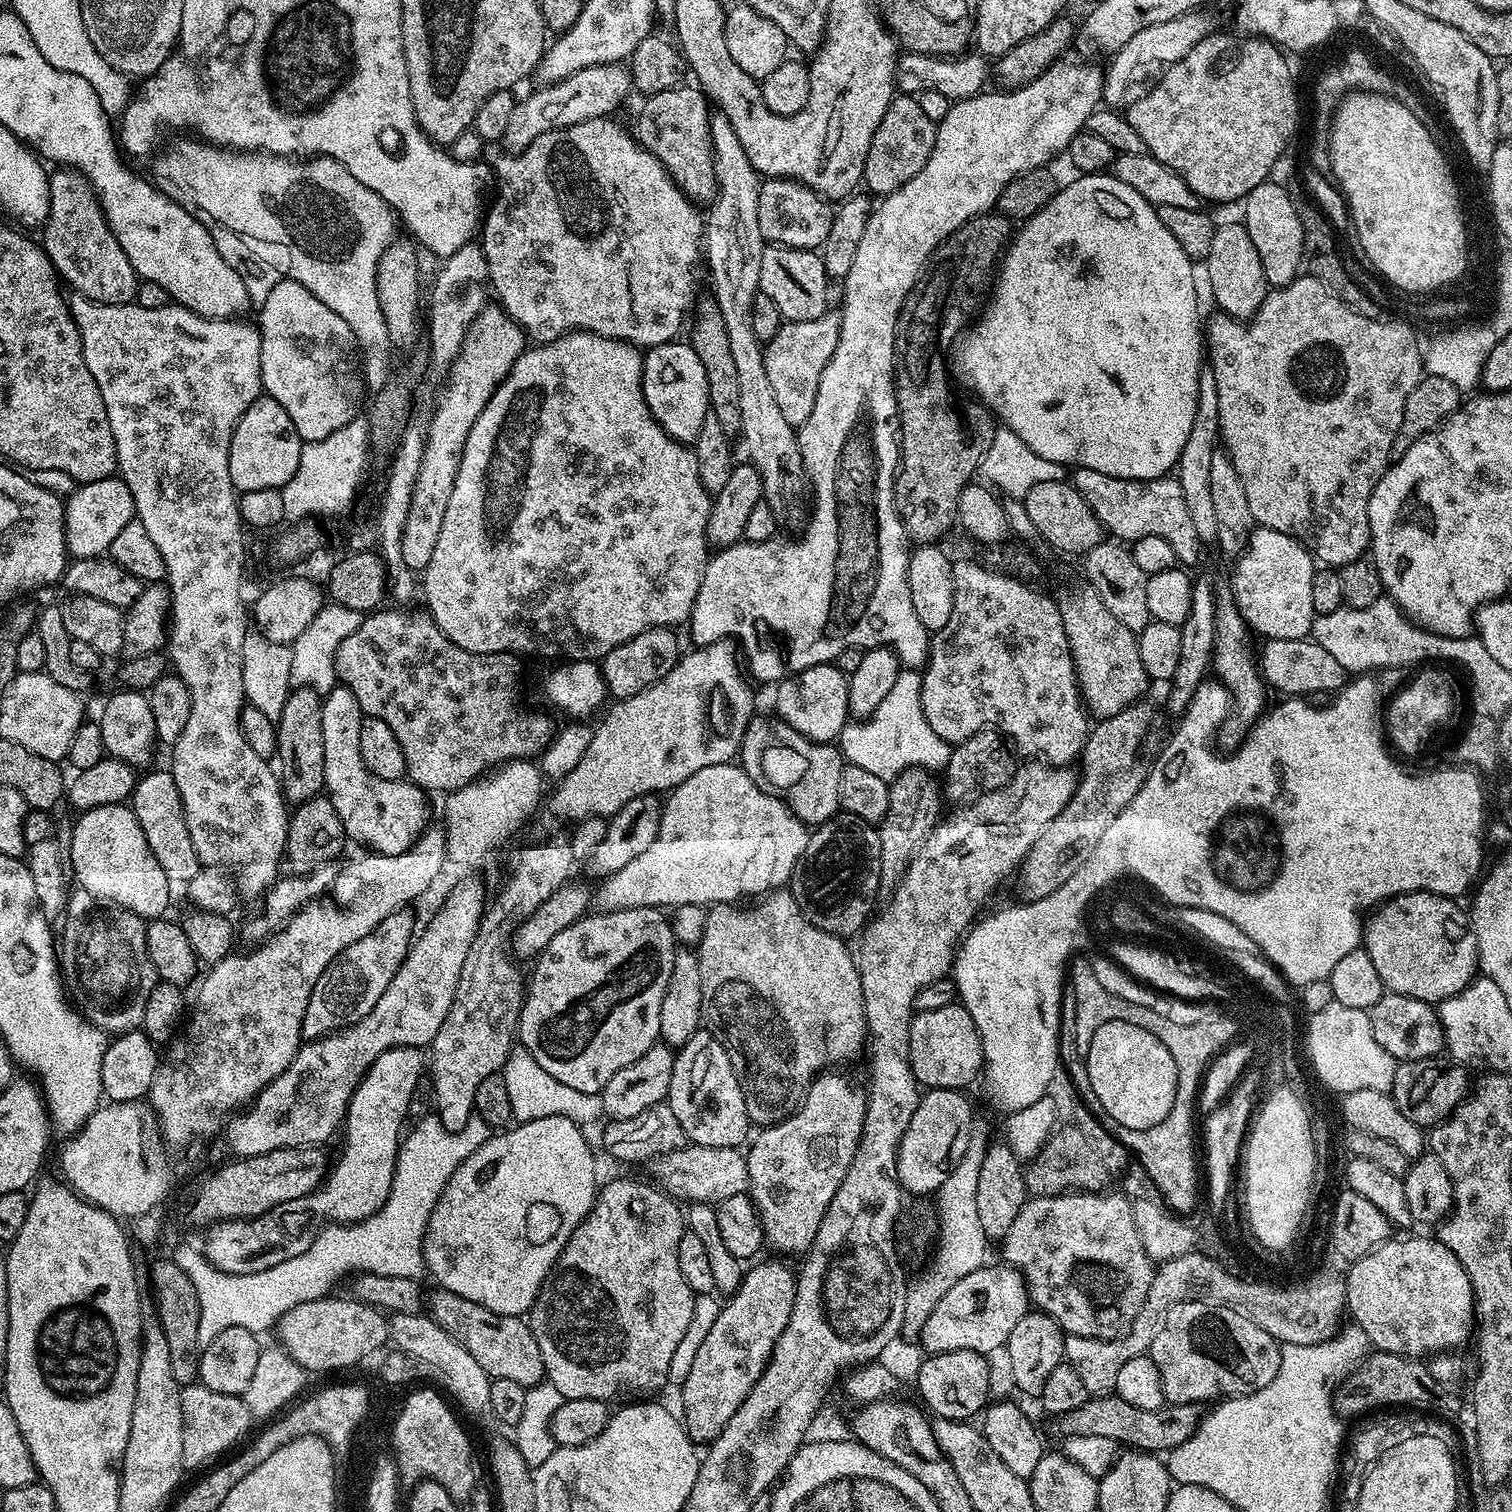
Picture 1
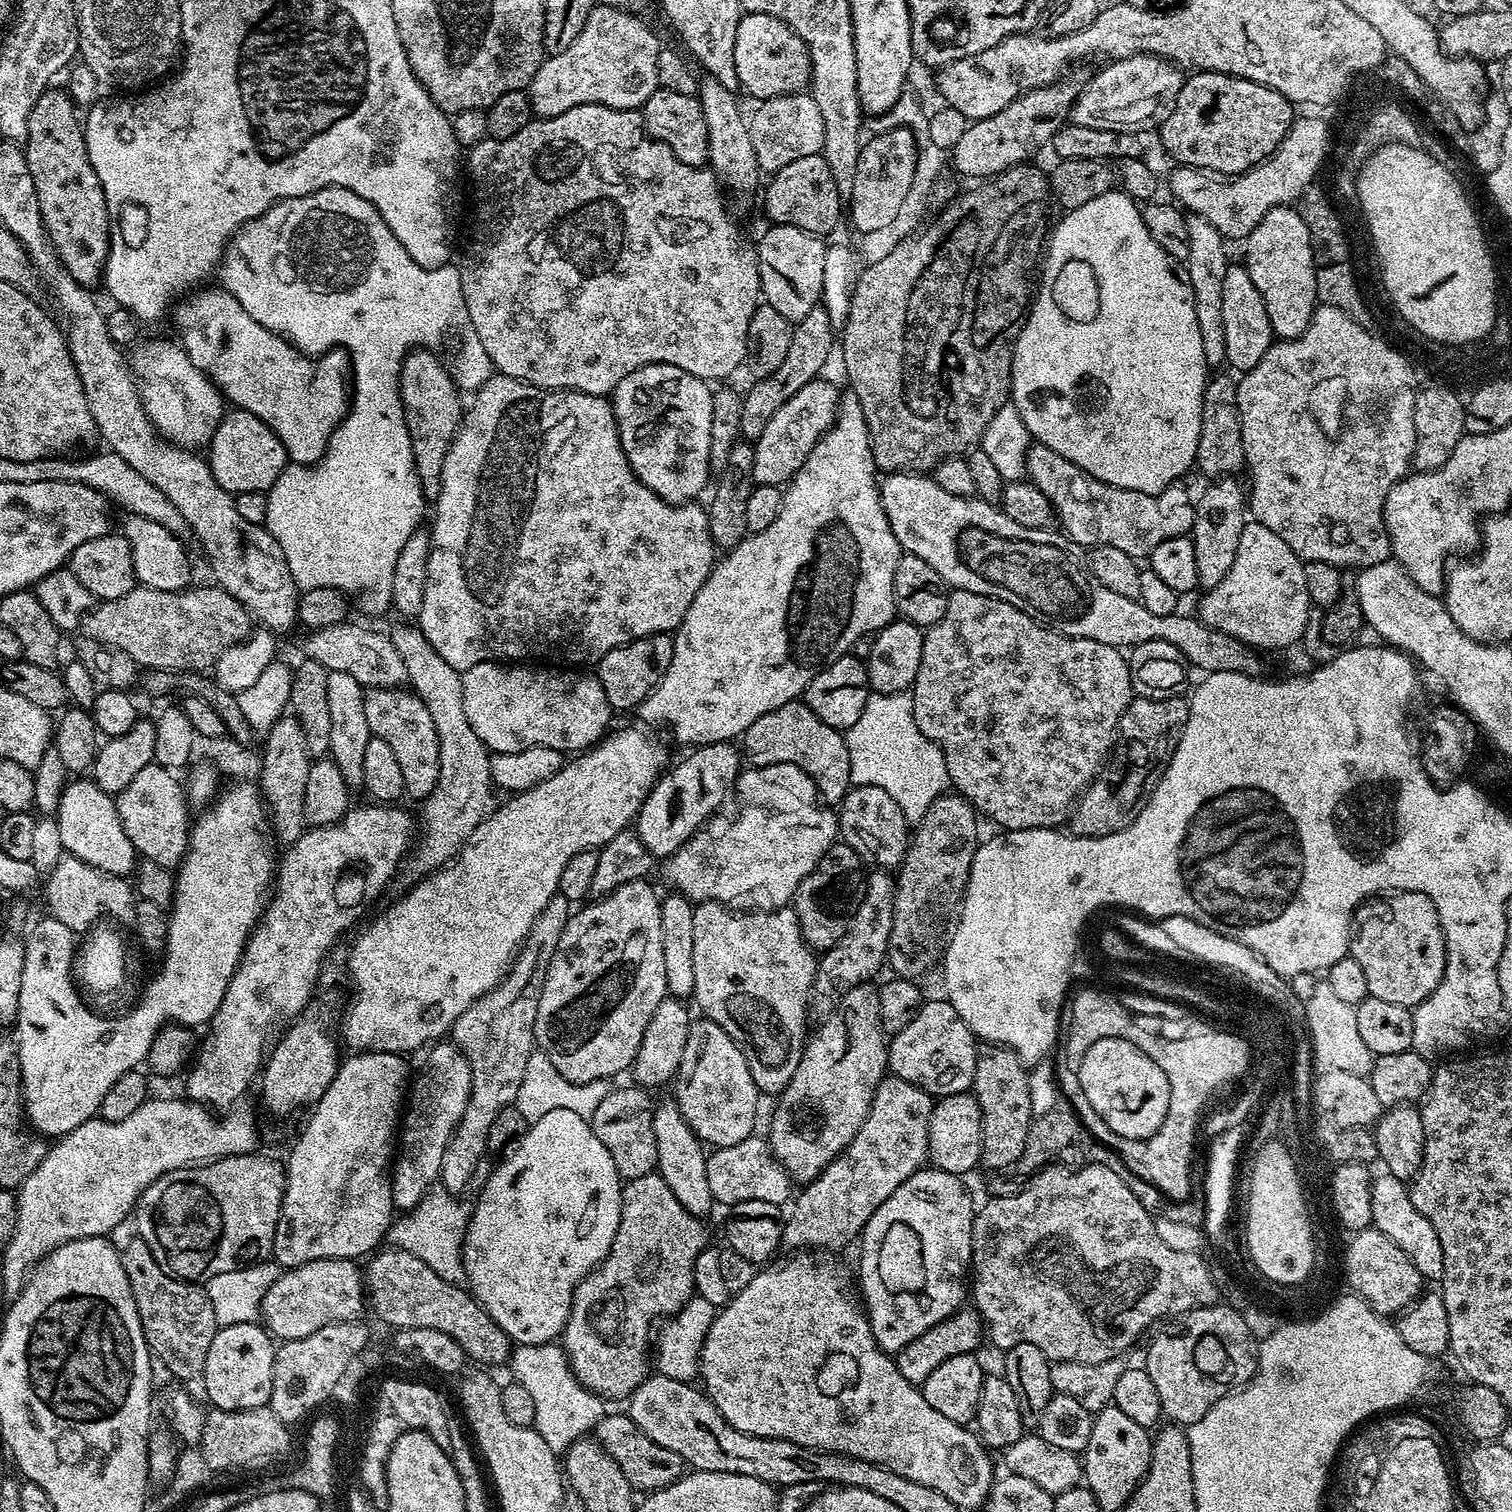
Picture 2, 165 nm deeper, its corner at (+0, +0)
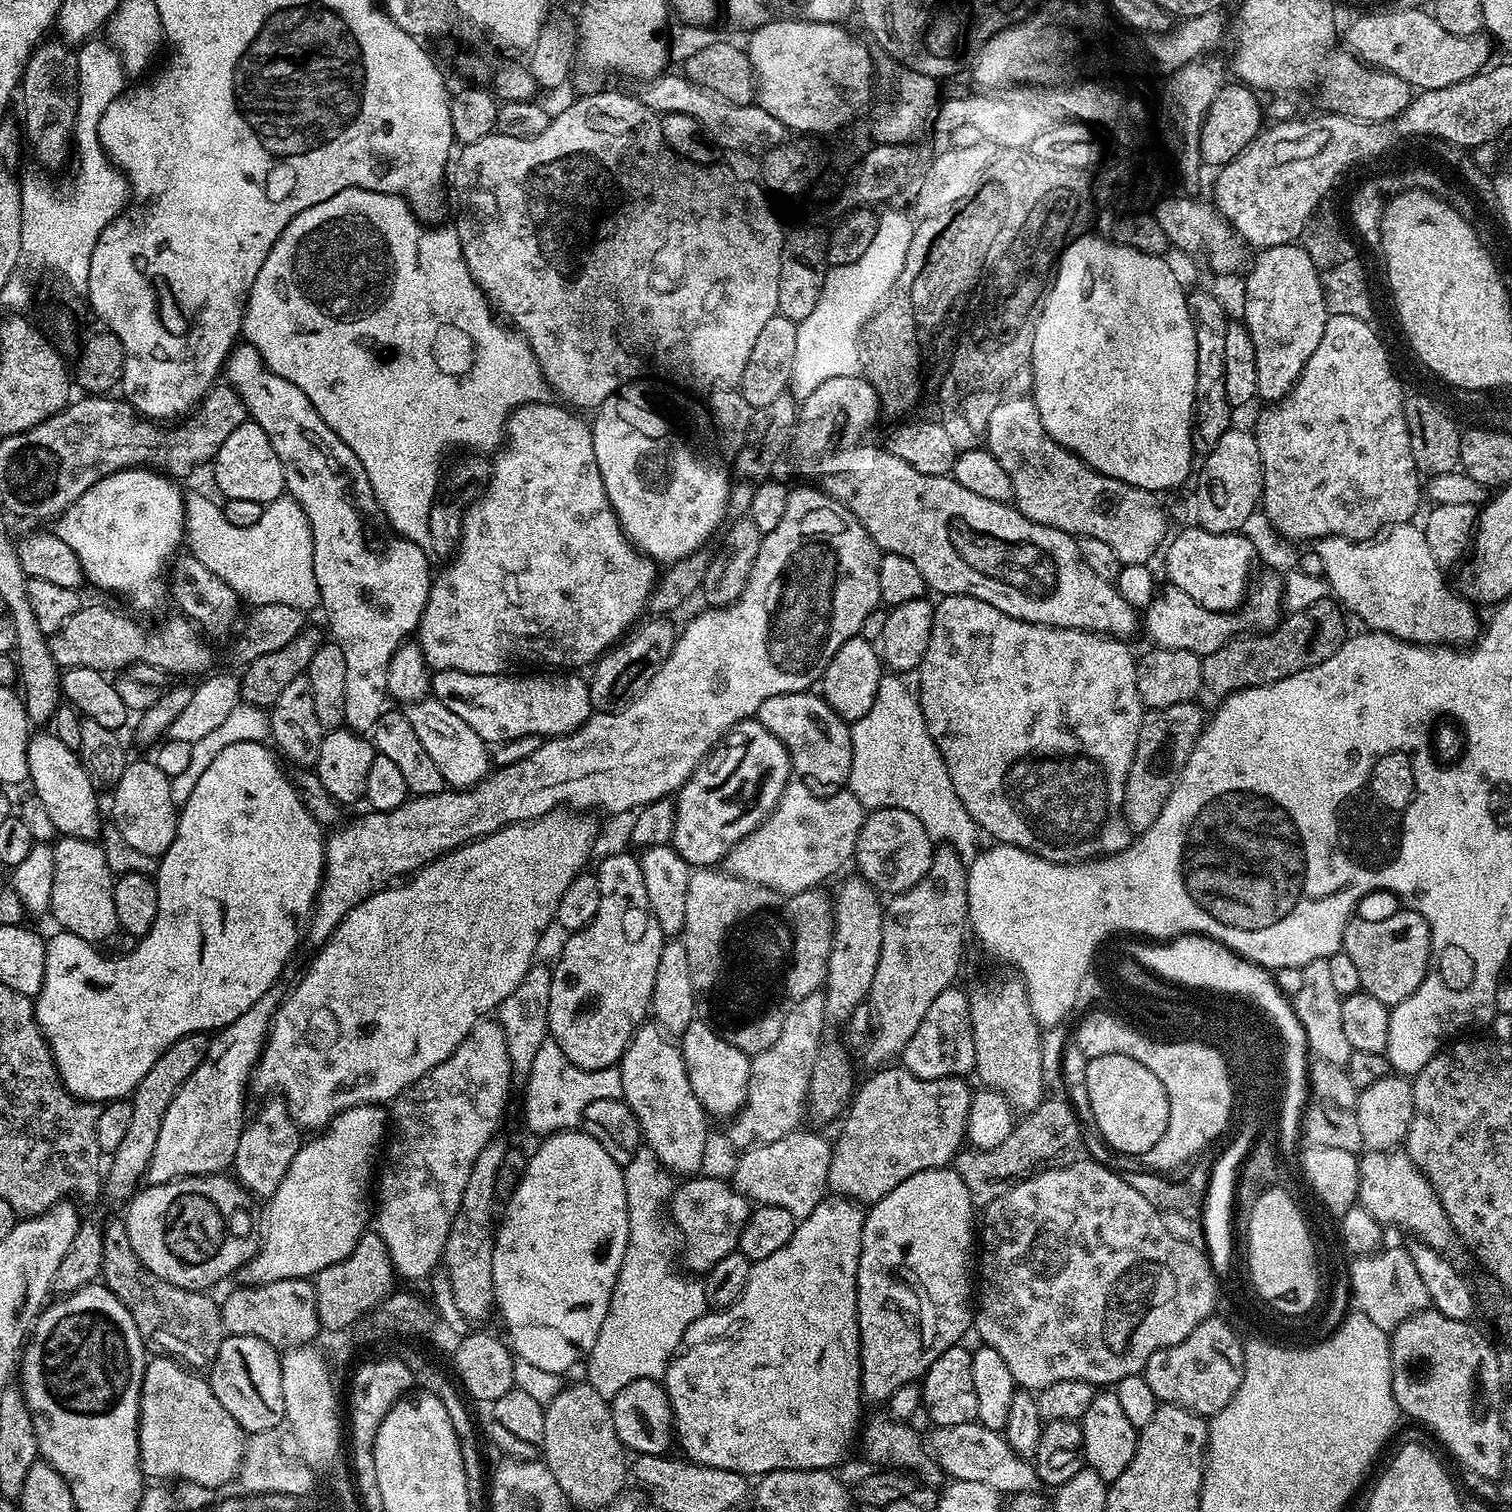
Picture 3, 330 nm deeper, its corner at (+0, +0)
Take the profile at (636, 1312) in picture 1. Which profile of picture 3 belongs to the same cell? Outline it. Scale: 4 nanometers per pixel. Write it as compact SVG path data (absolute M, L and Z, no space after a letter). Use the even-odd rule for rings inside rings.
M705 1174L697 1175L695 1178L688 1178L684 1185L677 1187L675 1191L672 1193L672 1199L670 1201L670 1216L674 1221L677 1233L682 1237L682 1260L684 1260L688 1265L686 1265L687 1271L692 1274L703 1274L708 1272L713 1266L714 1262L722 1262L722 1258L726 1254L730 1254L731 1252L737 1251L740 1247L740 1235L742 1234L742 1230L746 1226L746 1222L748 1221L748 1213L750 1211L750 1201L747 1196L743 1196L742 1193L737 1192L735 1187L727 1179L719 1180L716 1176L704 1176Z

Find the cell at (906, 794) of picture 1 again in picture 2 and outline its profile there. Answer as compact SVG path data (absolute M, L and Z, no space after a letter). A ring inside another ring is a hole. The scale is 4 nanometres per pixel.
M888 870L869 871L866 879L868 885L864 897L854 918L850 918L850 926L846 926L846 934L842 934L835 946L819 957L810 993L810 1012L813 1017L827 1018L840 1005L841 998L854 990L854 986L869 983L873 979L872 975L880 967L885 967L890 932L894 930L896 882L893 873Z

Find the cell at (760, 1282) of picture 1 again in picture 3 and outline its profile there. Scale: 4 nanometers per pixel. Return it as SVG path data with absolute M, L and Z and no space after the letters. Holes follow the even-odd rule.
M892 1066L877 1067L876 1073L857 1087L843 1117L840 1137L832 1144L829 1189L864 1206L875 1204L914 1174L949 1167L968 1130L973 1089L968 1088L967 1079L923 1080L906 1067L888 1067Z

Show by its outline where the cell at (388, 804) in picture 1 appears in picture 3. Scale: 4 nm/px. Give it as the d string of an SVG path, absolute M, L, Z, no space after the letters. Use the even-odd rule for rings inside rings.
M237 343L228 355L222 369L227 383L236 389L242 402L248 408L248 415L270 438L270 446L274 446L274 454L282 462L284 486L287 495L296 500L309 520L309 528L313 534L313 568L320 591L320 604L328 615L328 628L332 631L331 639L342 650L346 657L346 718L345 725L353 732L371 733L376 727L376 719L380 717L380 692L386 689L386 670L390 658L399 644L405 643L408 636L420 627L420 619L428 601L434 579L433 569L428 569L430 556L425 549L405 536L392 531L386 523L384 512L376 501L374 490L370 486L370 478L366 478L366 470L358 456L346 446L330 426L314 410L310 398L298 390L286 378L274 374L264 367L264 360L253 344Z

